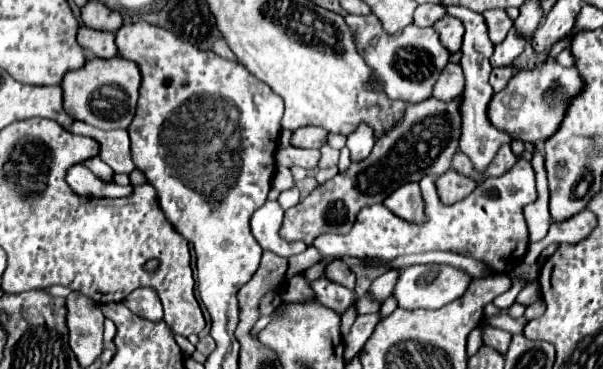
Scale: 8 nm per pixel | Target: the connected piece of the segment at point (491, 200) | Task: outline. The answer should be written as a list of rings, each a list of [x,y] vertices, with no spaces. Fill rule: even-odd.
[[[521,158],[509,172],[499,178],[483,180],[471,196],[457,204],[443,204],[437,194],[435,186],[437,176],[421,178],[421,192],[425,196],[425,224],[409,224],[395,214],[391,214],[383,204],[365,206],[345,236],[325,234],[319,236],[313,246],[323,254],[329,256],[355,256],[365,262],[371,260],[393,260],[403,254],[417,254],[417,252],[431,252],[431,250],[457,250],[463,256],[471,256],[481,260],[493,272],[505,272],[523,262],[527,248],[529,248],[529,234],[527,224],[523,218],[523,206],[537,200],[537,186],[535,186],[535,170],[529,160]]]

